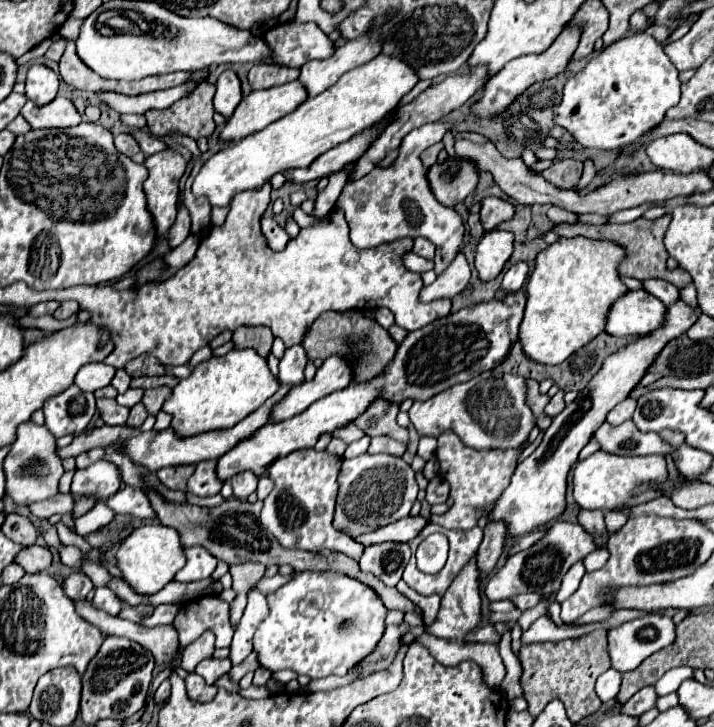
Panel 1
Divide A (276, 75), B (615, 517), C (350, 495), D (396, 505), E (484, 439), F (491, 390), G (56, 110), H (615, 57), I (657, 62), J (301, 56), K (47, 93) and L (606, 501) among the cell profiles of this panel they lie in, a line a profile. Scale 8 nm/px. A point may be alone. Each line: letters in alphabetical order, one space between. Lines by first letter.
A
B
C D
E F
G
H I
J
K
L

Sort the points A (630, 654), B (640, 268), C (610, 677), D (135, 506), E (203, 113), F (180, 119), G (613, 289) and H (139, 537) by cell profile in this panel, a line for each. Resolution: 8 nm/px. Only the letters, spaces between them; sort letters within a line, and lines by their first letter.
A
B
C
D
E F
G
H

